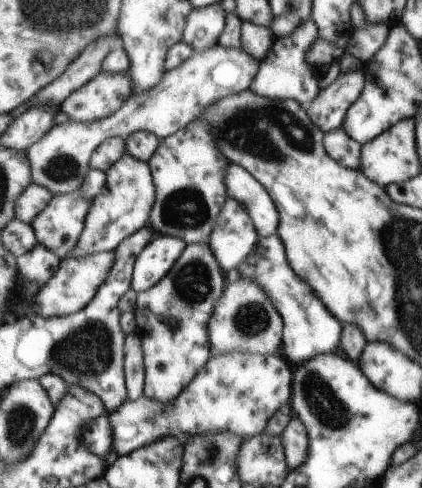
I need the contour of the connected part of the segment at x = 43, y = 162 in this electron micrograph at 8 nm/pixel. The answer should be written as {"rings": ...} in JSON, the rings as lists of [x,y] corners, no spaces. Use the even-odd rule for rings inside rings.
{"rings":[[[216,44],[209,49],[194,52],[181,65],[165,72],[158,85],[137,95],[131,95],[114,114],[93,121],[70,121],[54,125],[38,142],[26,150],[31,164],[32,183],[39,184],[54,195],[74,192],[84,182],[91,168],[89,165],[91,154],[106,139],[120,137],[126,140],[130,133],[136,131],[155,134],[160,140],[169,137],[177,133],[178,129],[188,126],[189,122],[200,117],[207,108],[220,99],[248,90],[258,69],[259,61],[242,49],[224,48]]]}

